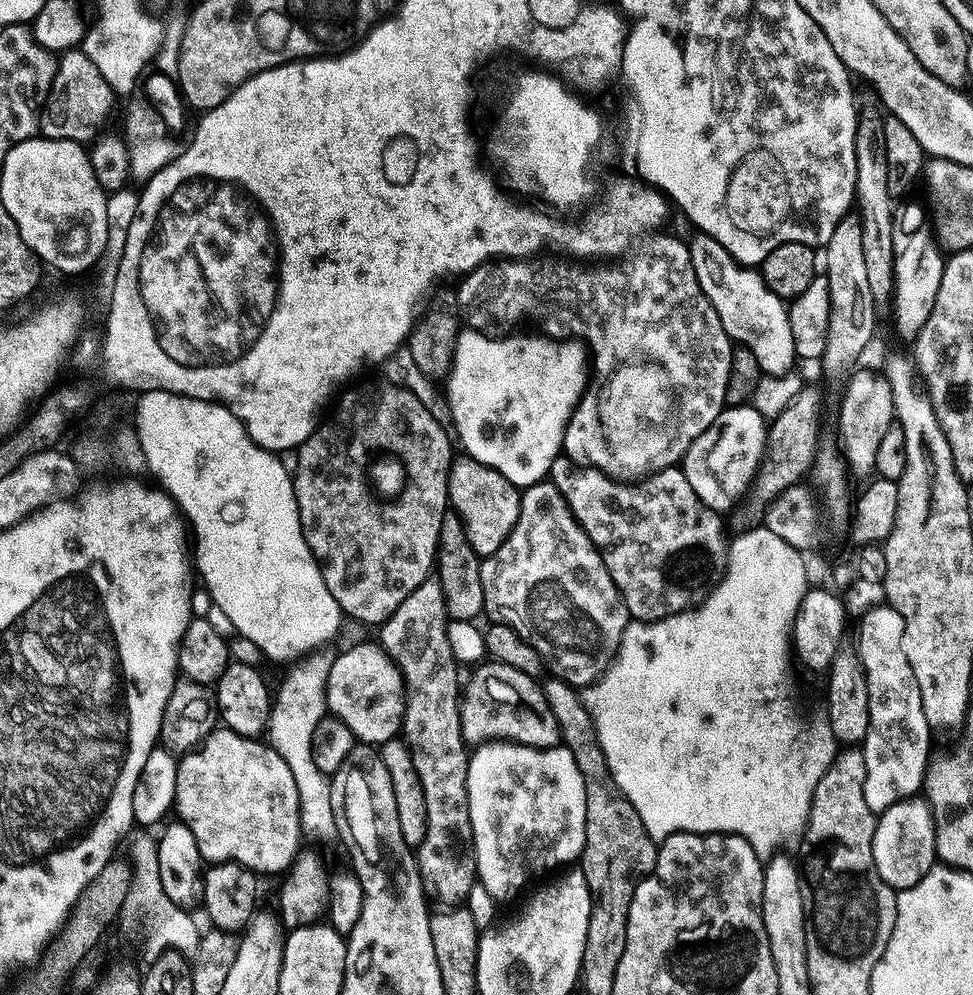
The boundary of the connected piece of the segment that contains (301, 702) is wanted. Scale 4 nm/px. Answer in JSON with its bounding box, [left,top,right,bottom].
[266,650,339,843]

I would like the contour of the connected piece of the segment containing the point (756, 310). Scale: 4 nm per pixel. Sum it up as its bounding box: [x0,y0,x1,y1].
[688,234,798,376]

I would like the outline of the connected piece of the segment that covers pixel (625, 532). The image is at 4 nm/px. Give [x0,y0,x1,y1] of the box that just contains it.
[550,454,729,620]

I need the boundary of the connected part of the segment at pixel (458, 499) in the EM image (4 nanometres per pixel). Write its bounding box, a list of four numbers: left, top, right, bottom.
[448,454,521,558]

